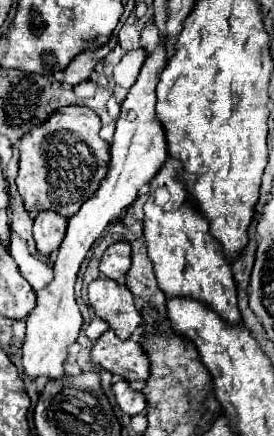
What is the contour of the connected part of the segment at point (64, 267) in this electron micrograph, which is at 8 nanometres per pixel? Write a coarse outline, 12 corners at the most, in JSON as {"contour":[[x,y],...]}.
{"contour":[[165,47],[121,103],[109,173],[69,219],[55,277],[27,317],[23,373],[65,377],[73,293],[103,229],[167,159],[155,117]]}

